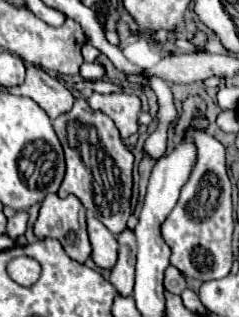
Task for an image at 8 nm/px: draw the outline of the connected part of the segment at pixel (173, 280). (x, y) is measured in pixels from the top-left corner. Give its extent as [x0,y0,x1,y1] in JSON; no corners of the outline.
[165,265,187,295]

